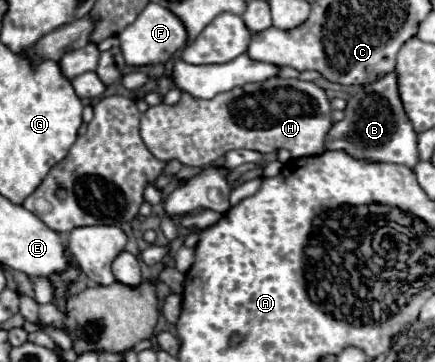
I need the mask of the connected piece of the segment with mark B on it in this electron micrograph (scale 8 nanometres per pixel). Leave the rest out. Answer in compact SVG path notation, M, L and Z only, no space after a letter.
M389 73L375 83L365 85L357 95L347 101L345 119L335 123L325 141L327 149L343 149L357 159L399 163L413 169L419 161L417 155L417 133L403 111L403 101L399 97L397 73Z

